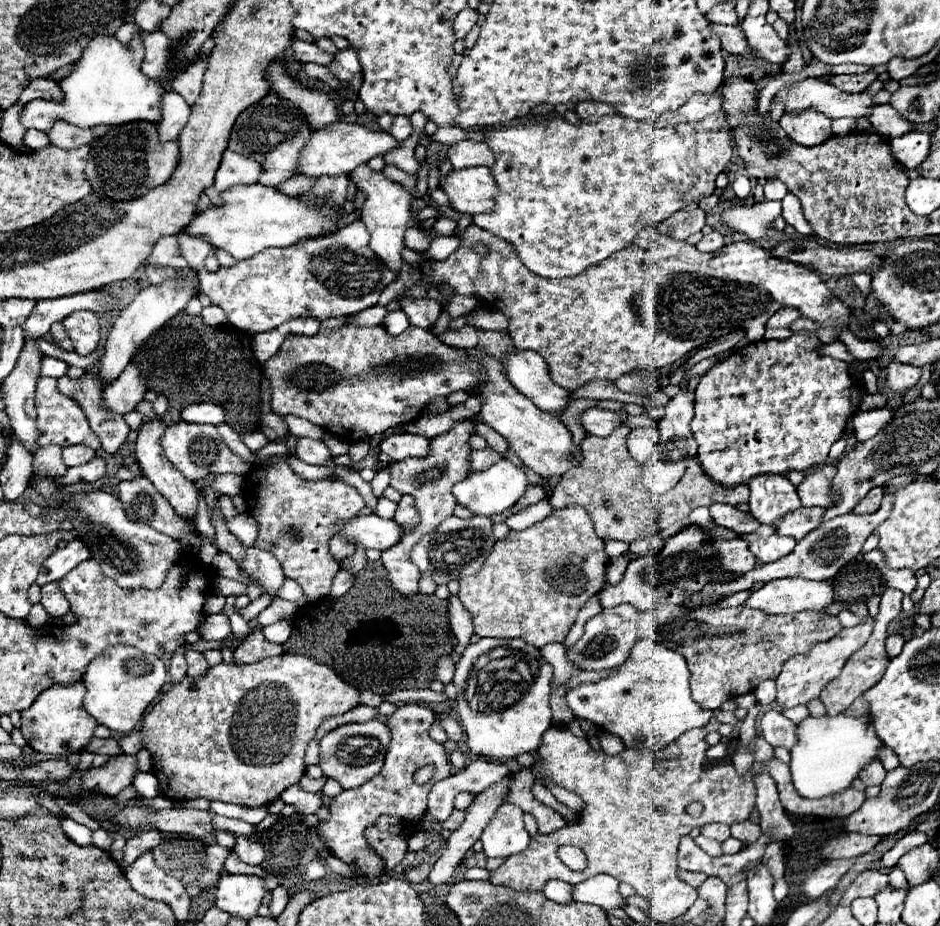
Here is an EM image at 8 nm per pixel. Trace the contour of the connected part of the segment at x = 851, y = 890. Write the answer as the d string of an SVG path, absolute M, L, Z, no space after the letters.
M865 870L861 872L853 884L843 892L841 896L841 904L849 906L855 898L863 898L863 896L875 896L883 886L889 884L889 878L885 872L879 870Z

